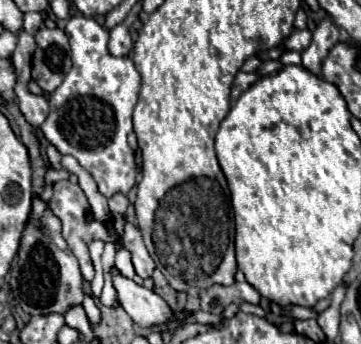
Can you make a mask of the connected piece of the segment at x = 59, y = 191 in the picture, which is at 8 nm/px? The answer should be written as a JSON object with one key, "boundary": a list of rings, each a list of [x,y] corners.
{"boundary":[[[56,181],[56,183],[54,183],[54,195],[52,195],[52,199],[50,199],[50,209],[52,209],[54,215],[58,215],[60,221],[62,221],[62,235],[64,235],[68,247],[72,249],[72,253],[78,257],[78,261],[80,261],[80,271],[82,271],[84,279],[86,279],[86,281],[92,281],[92,277],[94,277],[94,267],[92,267],[92,261],[90,261],[88,243],[90,243],[92,239],[102,239],[102,241],[114,241],[114,243],[118,245],[118,237],[116,237],[106,225],[102,225],[102,223],[96,223],[96,221],[88,223],[88,221],[84,219],[86,207],[88,207],[88,201],[86,201],[86,195],[84,195],[84,191],[80,189],[80,185],[72,185],[70,181]]]}

